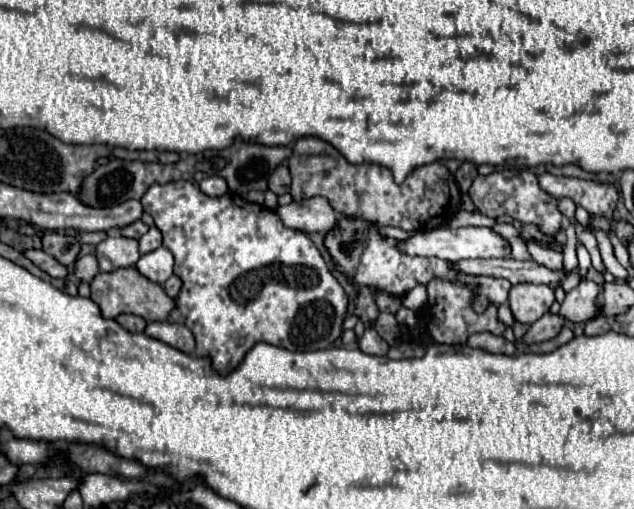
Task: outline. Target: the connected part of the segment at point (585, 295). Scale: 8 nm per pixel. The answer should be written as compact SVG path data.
M582 279L578 287L566 293L564 303L560 305L562 317L570 319L572 323L584 323L598 315L598 297L602 293L602 287L598 287L594 281Z

